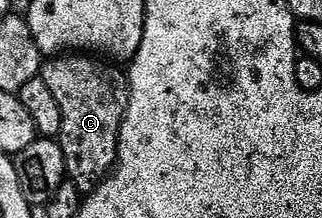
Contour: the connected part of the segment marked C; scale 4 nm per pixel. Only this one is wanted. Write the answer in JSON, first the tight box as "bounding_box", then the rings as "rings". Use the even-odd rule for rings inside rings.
{"bounding_box":[40,54,129,194],"rings":[[[65,54],[50,60],[42,67],[40,79],[59,102],[59,143],[65,155],[65,170],[68,179],[88,194],[112,173],[117,163],[117,135],[129,106],[129,81],[126,73],[117,69],[120,67],[89,54]]]}

